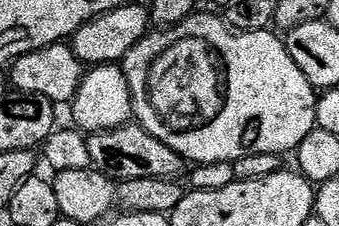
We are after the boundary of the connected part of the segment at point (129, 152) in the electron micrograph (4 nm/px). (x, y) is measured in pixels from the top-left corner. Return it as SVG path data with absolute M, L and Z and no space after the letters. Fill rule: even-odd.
M139 124L119 126L106 132L90 134L87 135L87 139L91 165L99 170L101 174L106 175L107 178L114 178L120 184L141 182L147 178L170 178L176 180L181 177L179 174L186 169L184 159L180 157L178 152L174 152L174 148L162 144L162 140L158 140L158 136L150 136L150 132L146 132Z

